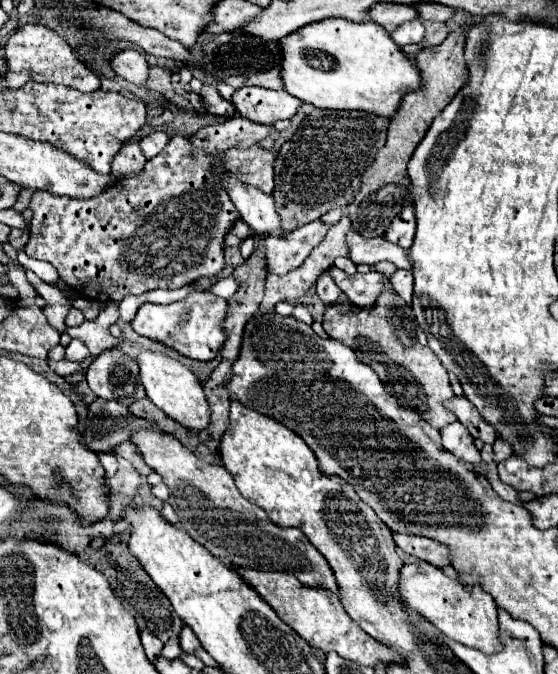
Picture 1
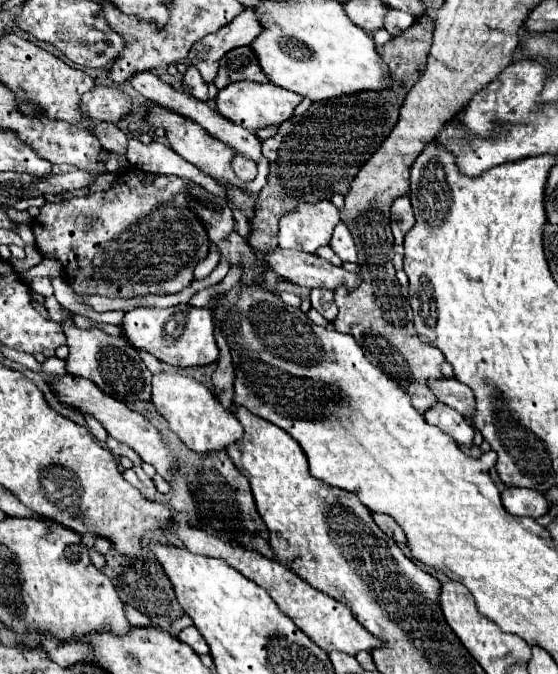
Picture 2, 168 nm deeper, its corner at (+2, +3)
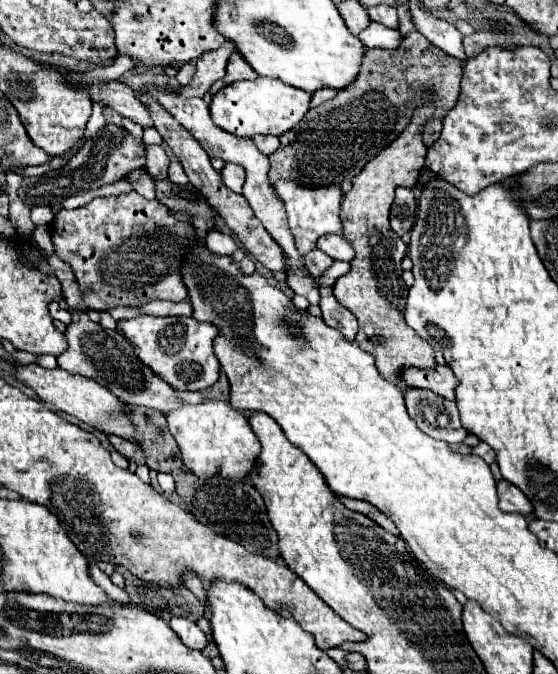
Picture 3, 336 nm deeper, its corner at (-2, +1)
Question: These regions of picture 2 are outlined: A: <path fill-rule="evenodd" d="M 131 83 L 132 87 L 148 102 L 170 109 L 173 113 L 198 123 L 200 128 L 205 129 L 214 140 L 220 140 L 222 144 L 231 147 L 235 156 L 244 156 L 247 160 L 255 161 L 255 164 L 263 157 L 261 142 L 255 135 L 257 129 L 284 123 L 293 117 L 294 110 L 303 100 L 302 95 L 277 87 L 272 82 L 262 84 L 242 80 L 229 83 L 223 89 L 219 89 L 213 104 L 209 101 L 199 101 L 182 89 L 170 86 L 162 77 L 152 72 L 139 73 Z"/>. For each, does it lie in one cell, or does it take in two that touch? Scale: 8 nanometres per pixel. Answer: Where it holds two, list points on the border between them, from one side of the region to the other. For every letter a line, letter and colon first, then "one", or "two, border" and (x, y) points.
A: two, border (213, 103), (214, 107), (226, 118), (235, 124), (255, 131)

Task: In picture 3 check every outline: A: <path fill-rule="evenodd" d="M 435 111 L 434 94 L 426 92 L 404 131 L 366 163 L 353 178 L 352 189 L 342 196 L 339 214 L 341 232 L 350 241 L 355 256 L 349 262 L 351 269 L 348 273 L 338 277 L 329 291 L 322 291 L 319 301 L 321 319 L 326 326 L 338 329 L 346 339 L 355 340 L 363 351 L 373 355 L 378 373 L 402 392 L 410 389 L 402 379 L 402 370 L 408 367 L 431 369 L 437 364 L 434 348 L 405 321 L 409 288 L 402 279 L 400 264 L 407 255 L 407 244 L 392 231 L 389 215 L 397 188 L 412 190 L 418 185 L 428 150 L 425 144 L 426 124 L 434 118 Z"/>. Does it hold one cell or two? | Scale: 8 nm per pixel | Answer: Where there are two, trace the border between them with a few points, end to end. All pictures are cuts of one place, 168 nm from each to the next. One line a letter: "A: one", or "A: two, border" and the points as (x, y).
A: two, border (329, 291), (356, 319), (357, 331), (354, 335), (355, 339)

